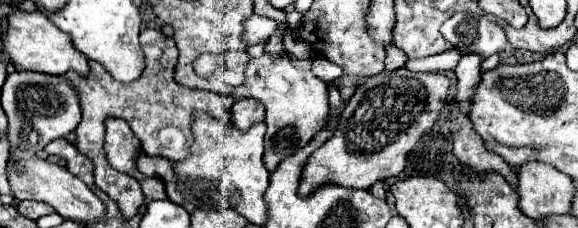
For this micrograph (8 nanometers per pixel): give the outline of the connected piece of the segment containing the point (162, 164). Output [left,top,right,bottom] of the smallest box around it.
[136,153,182,203]

